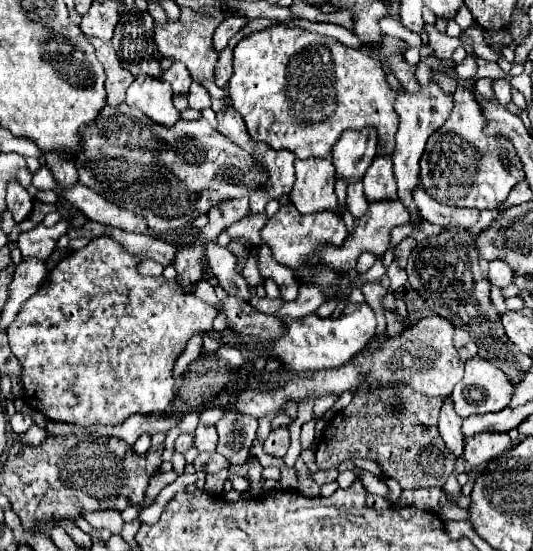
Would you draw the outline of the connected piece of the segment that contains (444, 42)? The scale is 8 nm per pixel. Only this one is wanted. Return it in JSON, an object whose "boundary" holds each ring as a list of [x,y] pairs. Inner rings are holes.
{"boundary":[[[426,25],[426,31],[428,31],[428,45],[434,49],[434,55],[440,57],[440,59],[452,59],[452,53],[458,45],[464,45],[468,43],[468,37],[466,35],[460,35],[460,37],[448,37],[444,33],[438,33],[434,25]]]}

